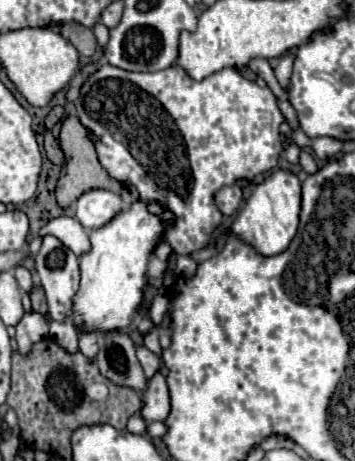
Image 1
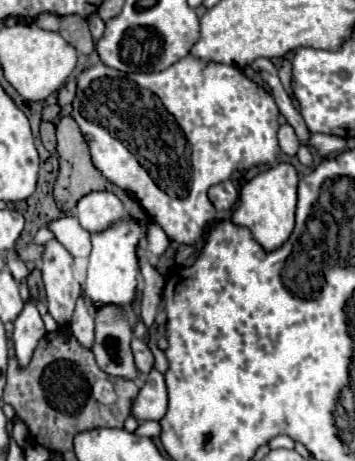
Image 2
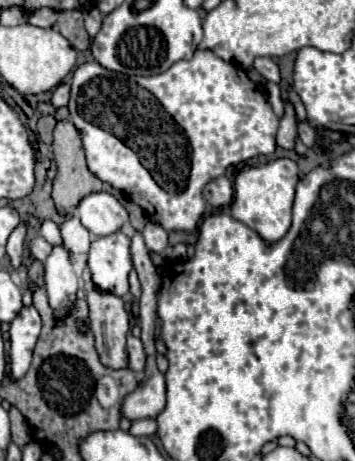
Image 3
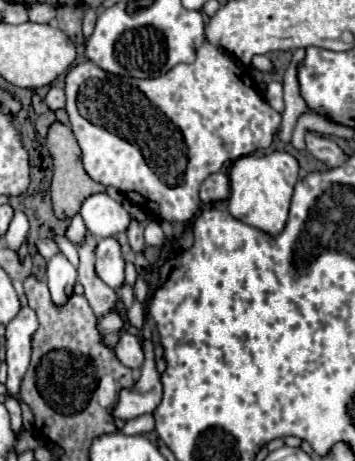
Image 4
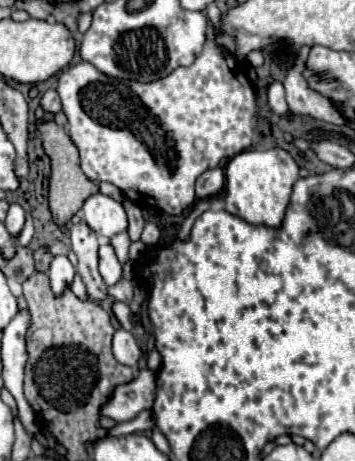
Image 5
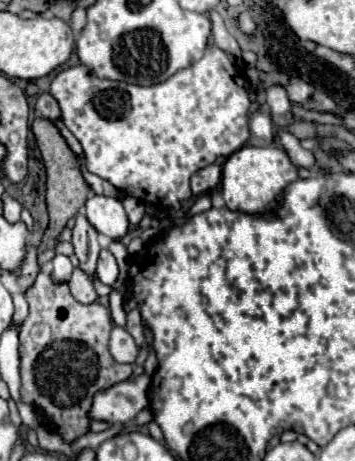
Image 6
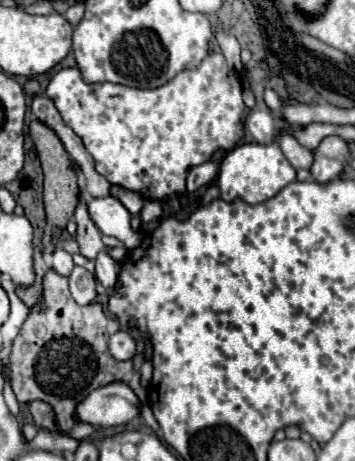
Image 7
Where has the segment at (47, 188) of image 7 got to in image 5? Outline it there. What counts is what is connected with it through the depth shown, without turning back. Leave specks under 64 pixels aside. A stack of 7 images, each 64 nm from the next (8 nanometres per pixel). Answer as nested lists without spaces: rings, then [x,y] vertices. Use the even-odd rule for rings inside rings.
[[[54,120],[52,122],[38,122],[38,130],[42,134],[42,144],[46,154],[52,160],[52,176],[50,176],[50,192],[48,192],[48,202],[50,202],[50,210],[52,216],[56,220],[56,224],[66,224],[84,204],[84,200],[92,194],[96,194],[100,188],[96,182],[88,180],[80,168],[80,156],[78,156],[78,148],[72,142],[70,134],[58,126]],[[40,248],[40,250],[34,252],[34,264],[36,264],[38,272],[46,272],[48,266],[50,266],[50,260],[52,260],[52,256],[44,248]]]

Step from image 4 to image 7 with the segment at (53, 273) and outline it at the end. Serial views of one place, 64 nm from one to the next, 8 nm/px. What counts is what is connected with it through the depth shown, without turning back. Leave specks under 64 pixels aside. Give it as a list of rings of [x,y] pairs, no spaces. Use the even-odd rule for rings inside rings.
[[[58,248],[54,254],[52,254],[52,268],[60,274],[60,276],[70,276],[72,268],[74,268],[74,262],[72,262],[72,256],[68,252],[64,252],[62,248]]]

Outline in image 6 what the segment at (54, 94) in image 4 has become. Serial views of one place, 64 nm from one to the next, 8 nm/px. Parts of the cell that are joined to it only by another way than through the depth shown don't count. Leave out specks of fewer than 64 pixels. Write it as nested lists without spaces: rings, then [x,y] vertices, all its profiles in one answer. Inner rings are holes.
[[[50,92],[40,94],[40,98],[36,100],[36,112],[46,118],[52,118],[52,120],[60,118],[60,106],[56,104],[56,98]]]

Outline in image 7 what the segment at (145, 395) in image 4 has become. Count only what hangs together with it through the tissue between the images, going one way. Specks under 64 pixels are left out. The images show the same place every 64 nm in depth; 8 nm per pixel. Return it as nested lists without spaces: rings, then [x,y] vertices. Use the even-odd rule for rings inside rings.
[[[112,382],[78,404],[76,418],[94,426],[124,426],[140,414],[140,400],[136,392],[124,382]]]

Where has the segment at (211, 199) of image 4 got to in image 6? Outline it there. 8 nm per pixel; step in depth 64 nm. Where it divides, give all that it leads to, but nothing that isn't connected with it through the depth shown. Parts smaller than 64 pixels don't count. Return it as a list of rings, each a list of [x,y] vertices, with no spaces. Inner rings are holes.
[[[210,164],[210,166],[202,168],[200,172],[196,172],[192,176],[192,192],[194,192],[194,196],[200,196],[204,192],[210,192],[210,190],[218,188],[220,180],[222,180],[222,170],[220,170],[218,164]]]

